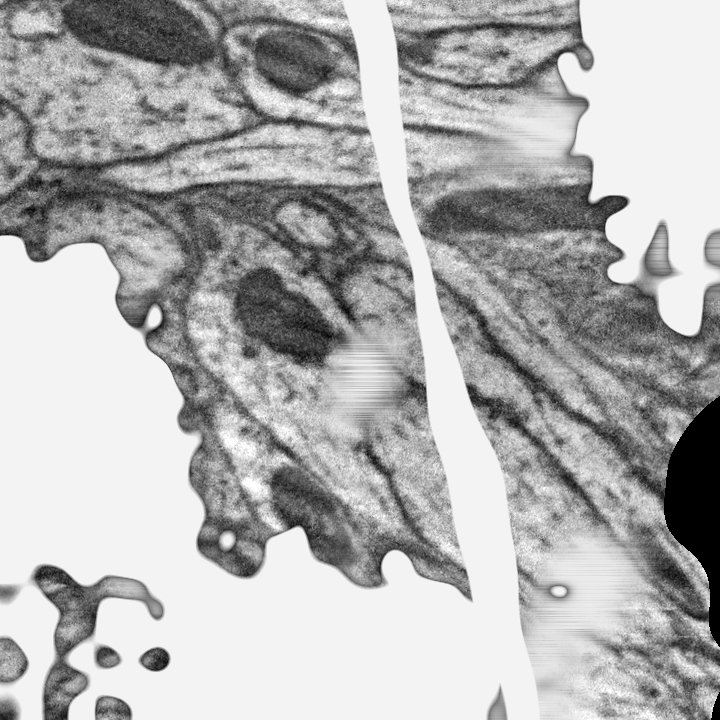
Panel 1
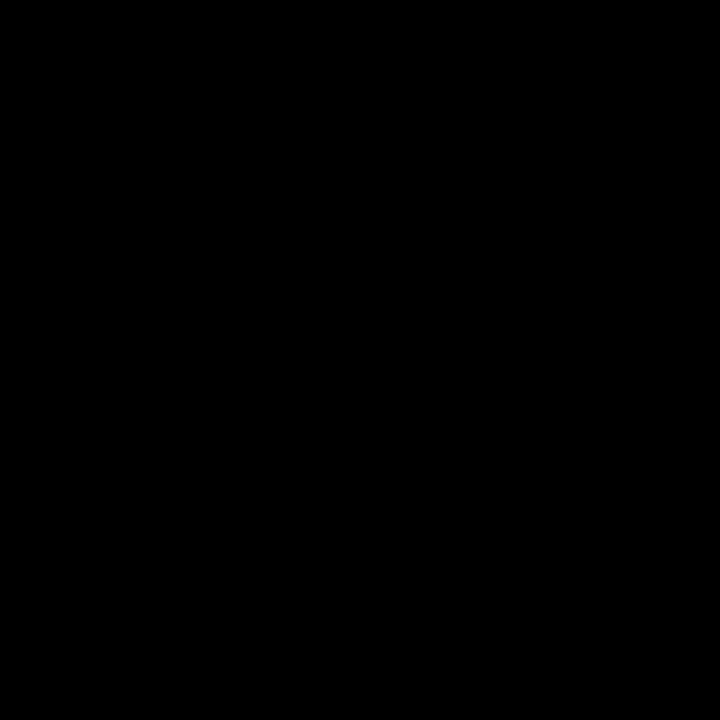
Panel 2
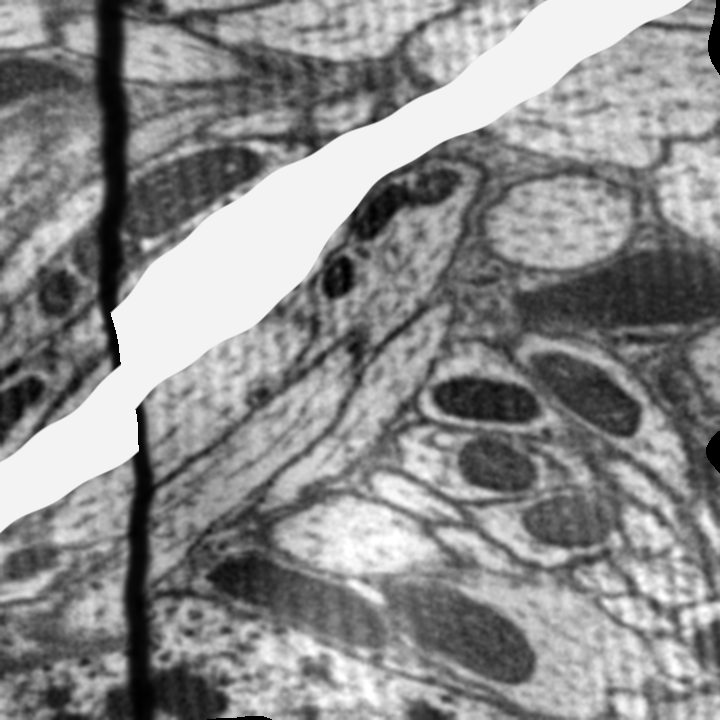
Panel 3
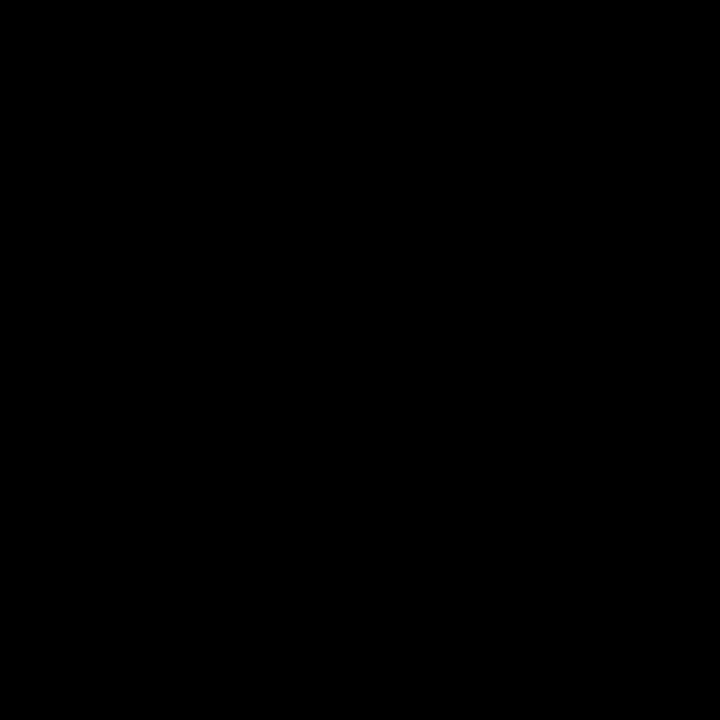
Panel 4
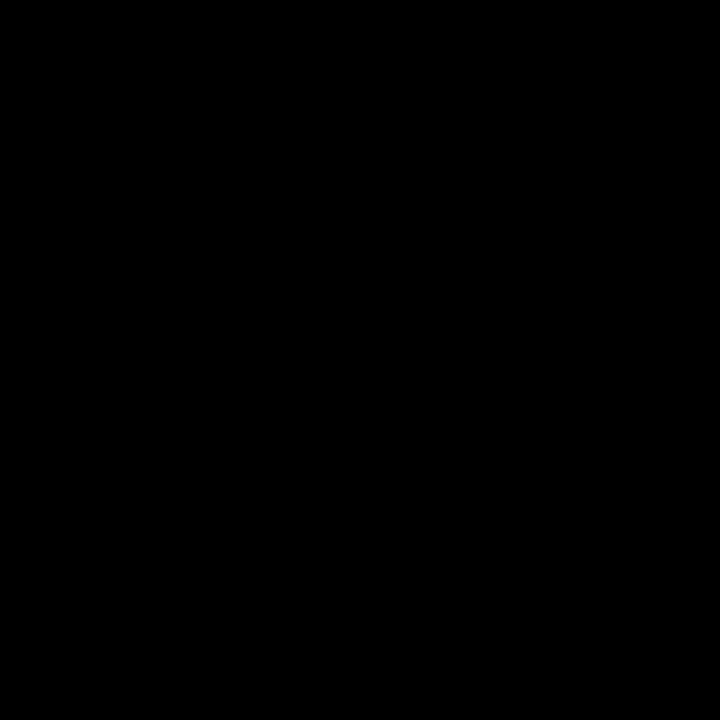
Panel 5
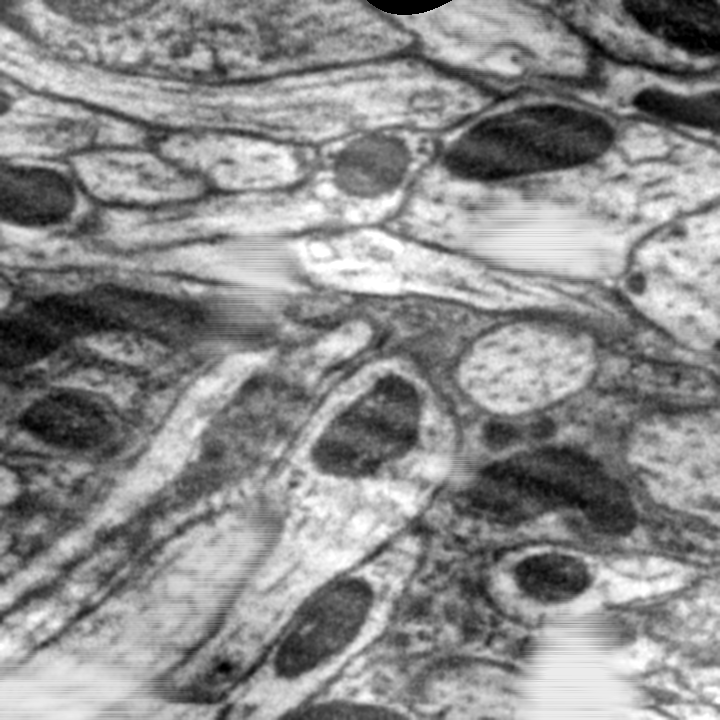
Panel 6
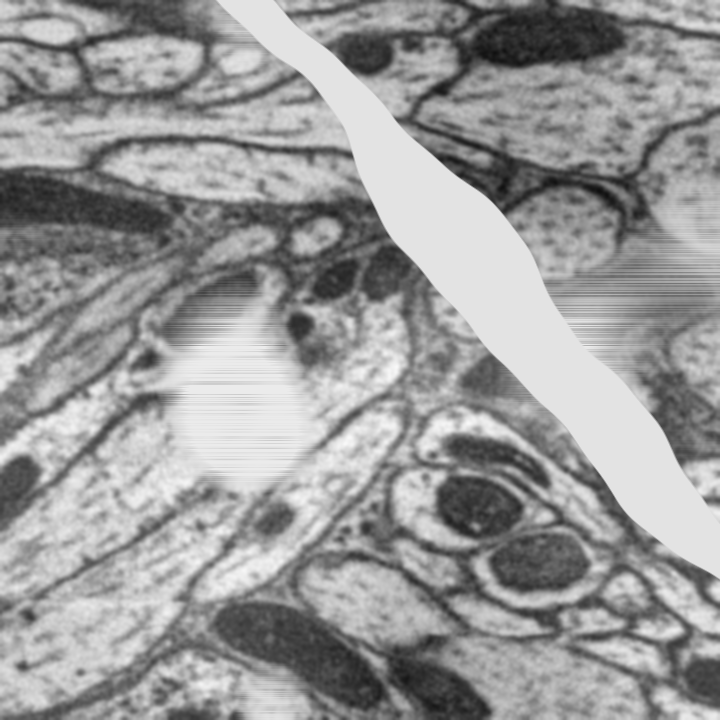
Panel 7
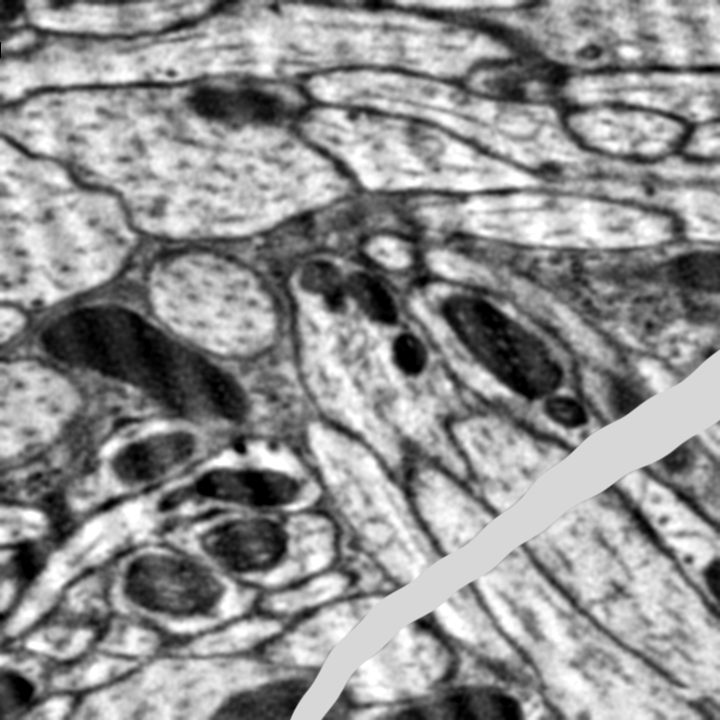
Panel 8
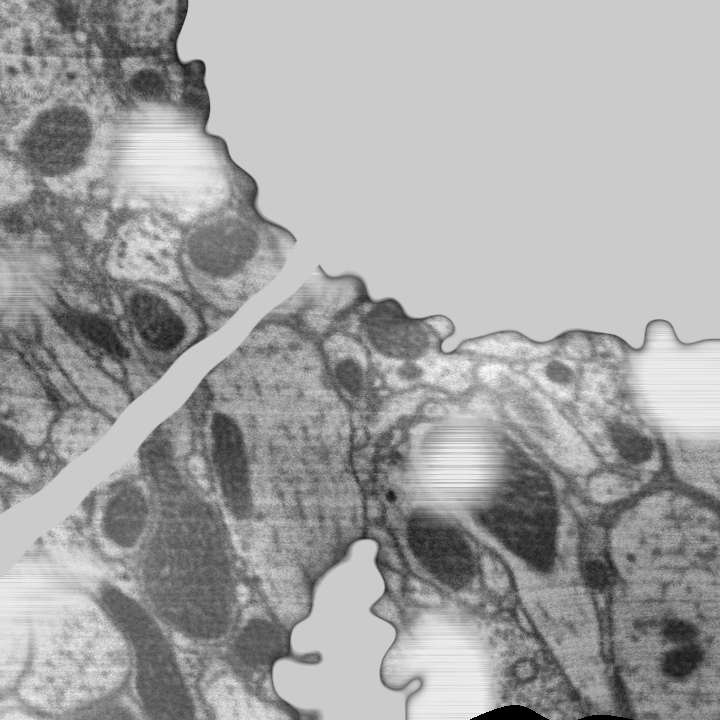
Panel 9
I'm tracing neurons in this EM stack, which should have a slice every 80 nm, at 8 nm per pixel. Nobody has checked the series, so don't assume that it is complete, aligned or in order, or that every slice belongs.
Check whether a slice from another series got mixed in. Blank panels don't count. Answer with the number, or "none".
9

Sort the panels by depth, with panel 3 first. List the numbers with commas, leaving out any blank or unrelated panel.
3, 8, 7, 1, 6

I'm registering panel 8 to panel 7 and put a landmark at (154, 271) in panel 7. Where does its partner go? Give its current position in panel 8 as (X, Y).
(570, 322)

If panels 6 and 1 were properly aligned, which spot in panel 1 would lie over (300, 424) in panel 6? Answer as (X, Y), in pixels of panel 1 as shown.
(360, 319)

